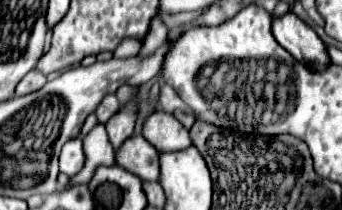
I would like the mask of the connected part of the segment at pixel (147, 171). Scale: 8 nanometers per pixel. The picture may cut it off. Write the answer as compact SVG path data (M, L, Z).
M130 137L116 151L116 163L126 171L138 175L142 181L160 179L160 151L154 149L144 137Z

